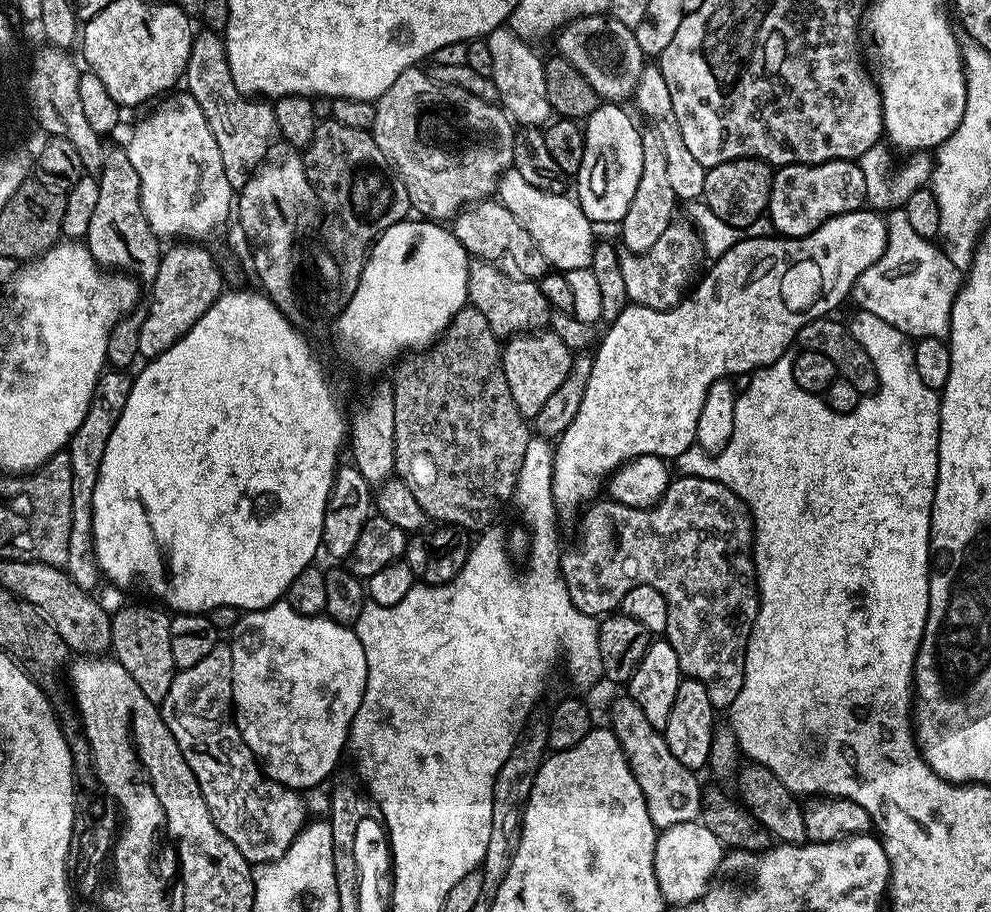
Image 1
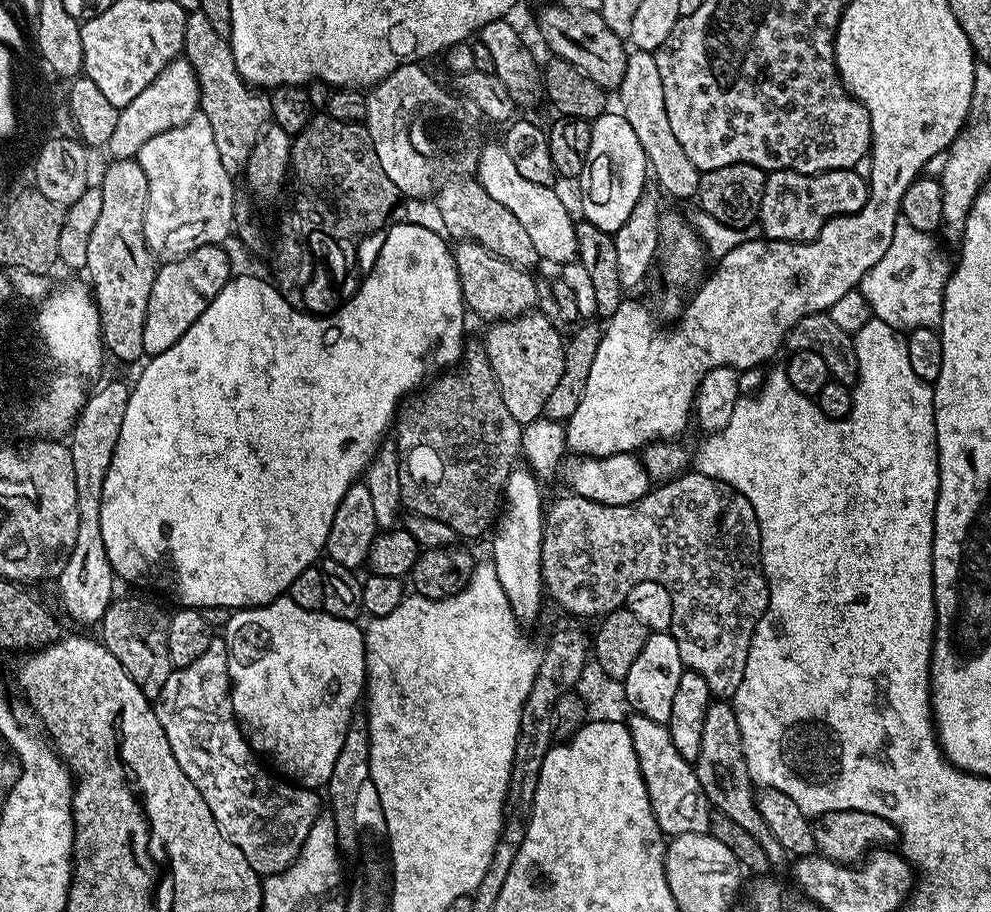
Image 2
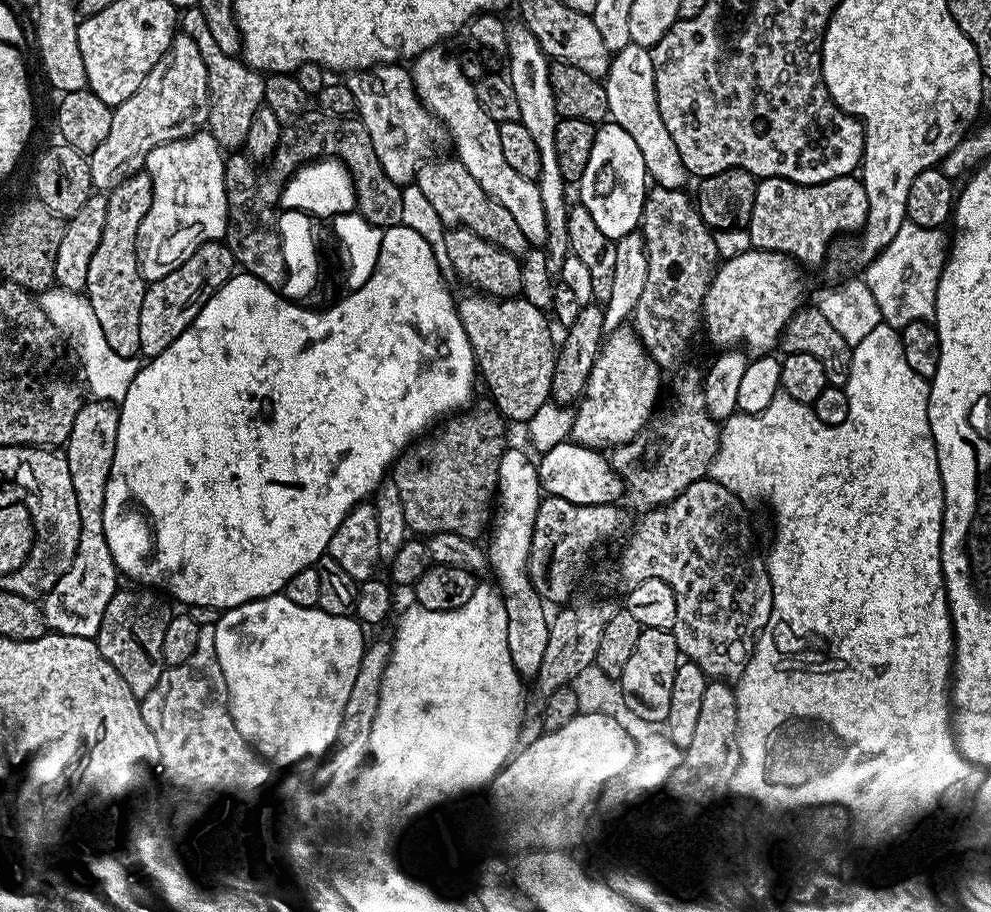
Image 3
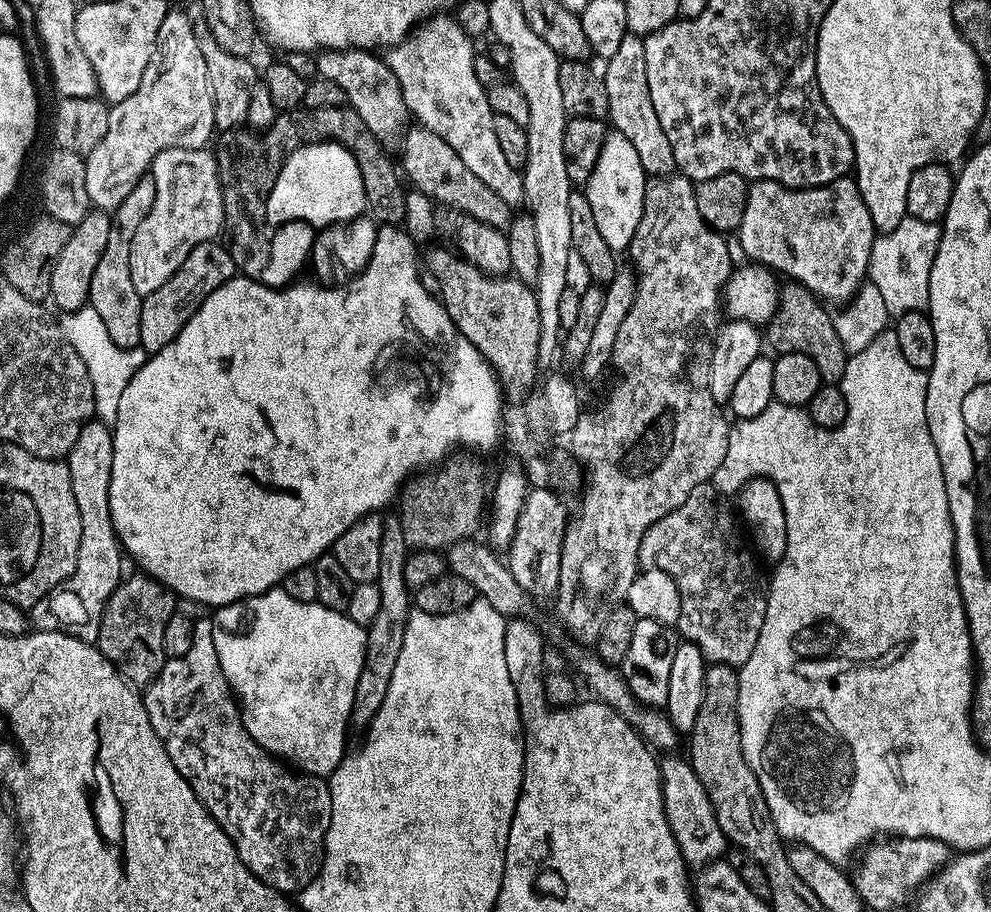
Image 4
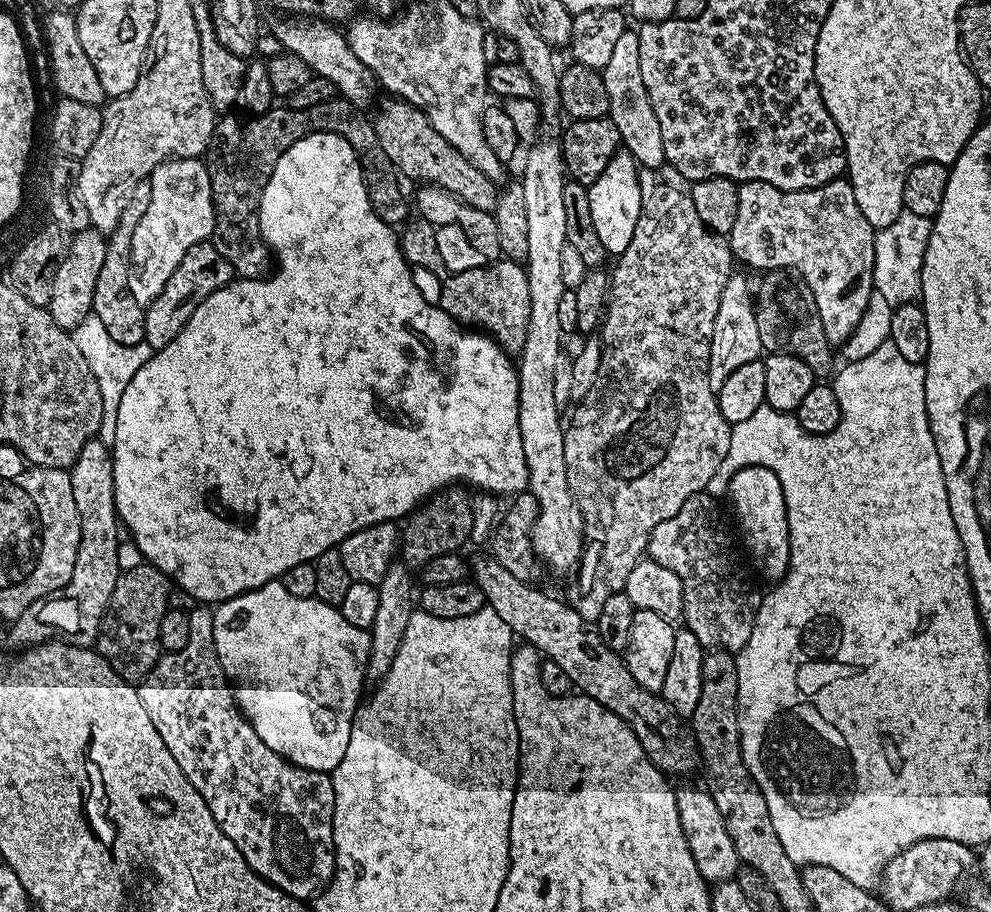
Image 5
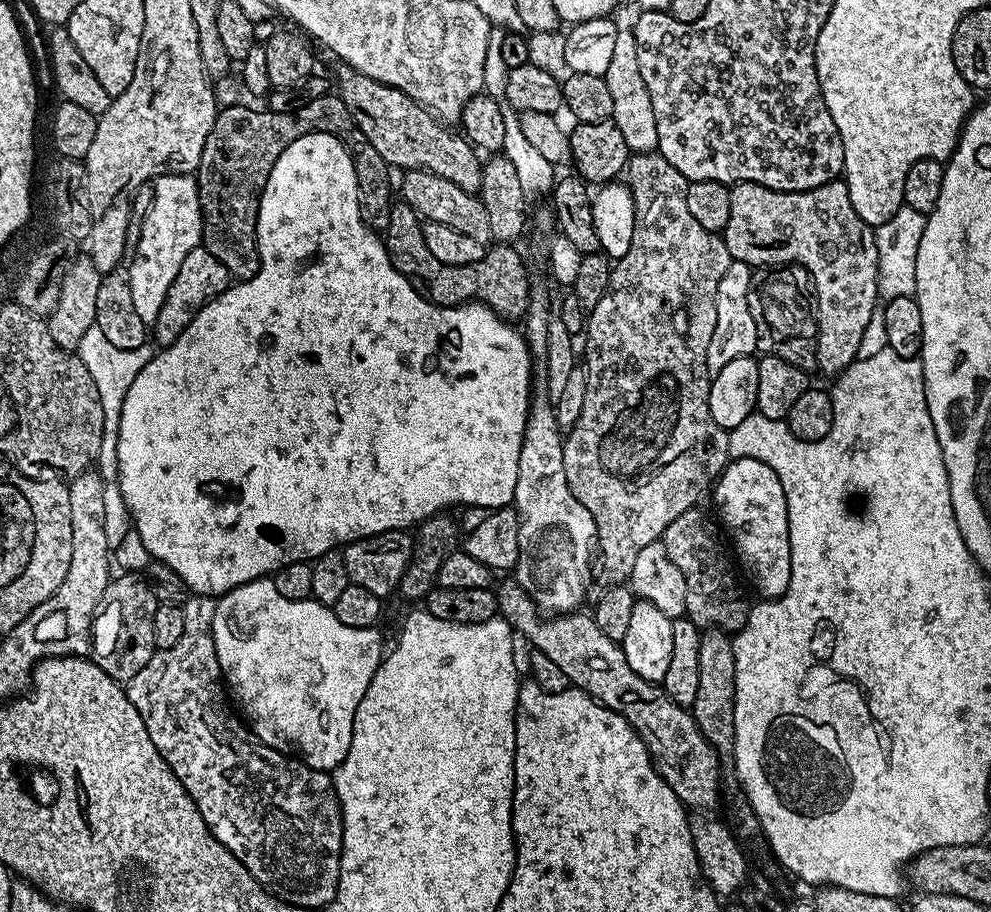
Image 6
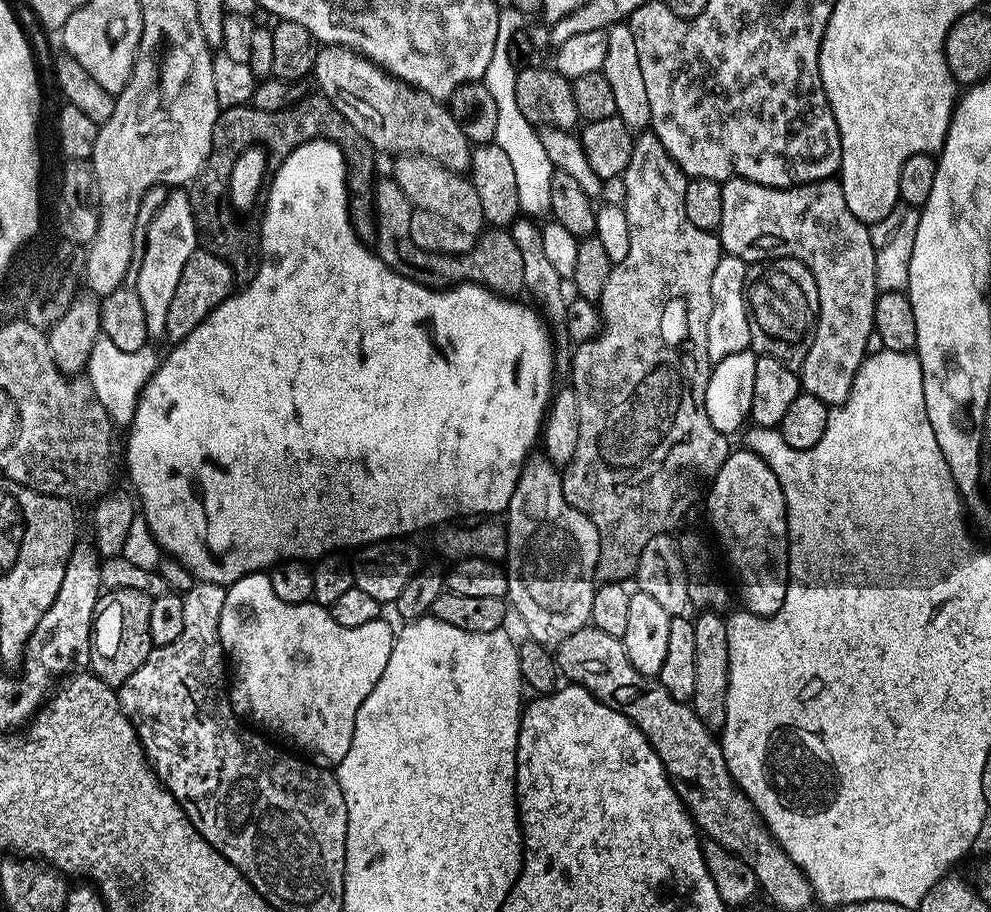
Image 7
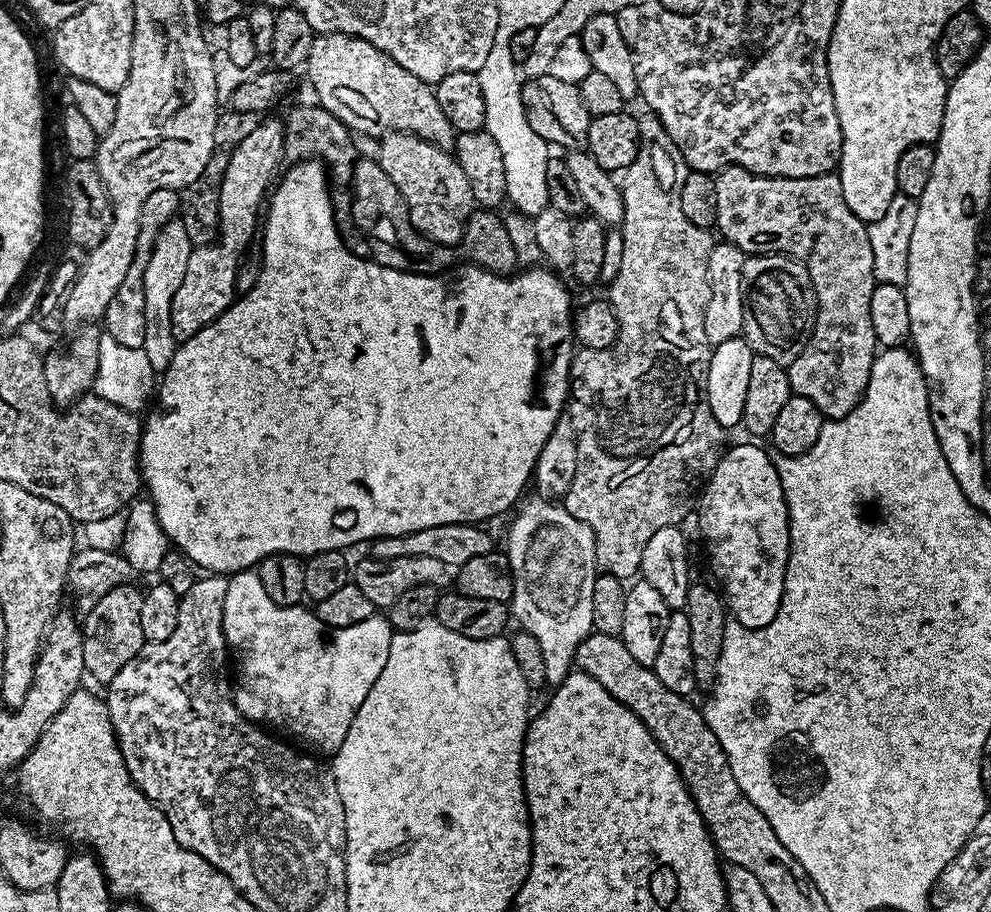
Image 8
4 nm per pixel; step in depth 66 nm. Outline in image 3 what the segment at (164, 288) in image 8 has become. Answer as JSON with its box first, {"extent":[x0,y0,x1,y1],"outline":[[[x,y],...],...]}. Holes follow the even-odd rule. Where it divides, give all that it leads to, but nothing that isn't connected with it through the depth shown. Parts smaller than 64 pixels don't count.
{"extent":[136,130,228,281],"outline":[[[201,130],[174,142],[166,142],[162,146],[154,146],[144,159],[144,168],[152,179],[152,201],[146,218],[142,218],[142,226],[138,226],[138,242],[136,257],[140,263],[140,273],[145,281],[166,278],[170,270],[178,270],[178,266],[186,258],[190,258],[192,249],[199,244],[220,242],[228,235],[228,199],[224,185],[225,153],[212,133]]]}

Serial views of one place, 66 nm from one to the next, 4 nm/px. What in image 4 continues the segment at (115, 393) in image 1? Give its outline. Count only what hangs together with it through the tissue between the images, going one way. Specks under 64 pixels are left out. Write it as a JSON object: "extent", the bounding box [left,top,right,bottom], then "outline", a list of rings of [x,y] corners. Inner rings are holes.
{"extent":[30,418,122,642],"outline":[[[97,418],[89,420],[82,426],[82,434],[78,434],[78,442],[74,442],[74,446],[68,452],[66,463],[70,470],[70,486],[74,486],[74,502],[78,502],[78,514],[82,518],[82,538],[78,542],[78,558],[71,578],[63,580],[31,609],[30,624],[36,630],[65,632],[80,640],[96,642],[100,639],[100,623],[104,617],[104,608],[122,579],[122,571],[120,572],[122,549],[114,530],[114,522],[110,518],[110,470],[114,466],[112,428]]]}

